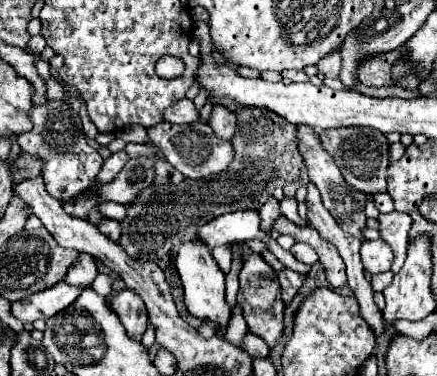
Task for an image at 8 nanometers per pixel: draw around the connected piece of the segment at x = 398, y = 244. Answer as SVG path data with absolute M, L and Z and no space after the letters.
M385 213L377 217L379 221L379 233L381 239L391 247L391 251L395 253L395 261L391 265L391 273L397 273L403 263L405 263L405 255L407 255L407 233L411 229L411 217L405 213Z

